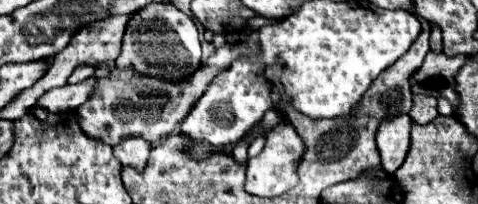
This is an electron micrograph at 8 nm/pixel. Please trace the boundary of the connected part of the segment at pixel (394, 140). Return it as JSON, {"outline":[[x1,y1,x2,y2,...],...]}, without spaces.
{"outline":[[403,114,395,120,381,122,377,132,377,148,383,170,393,174,405,162,409,150,409,116]]}

